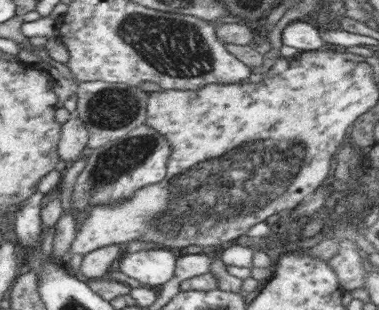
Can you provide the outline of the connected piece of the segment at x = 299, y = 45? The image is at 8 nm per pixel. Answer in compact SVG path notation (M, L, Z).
M309 19L296 20L287 25L282 31L282 43L302 52L319 50L324 45L317 25Z

